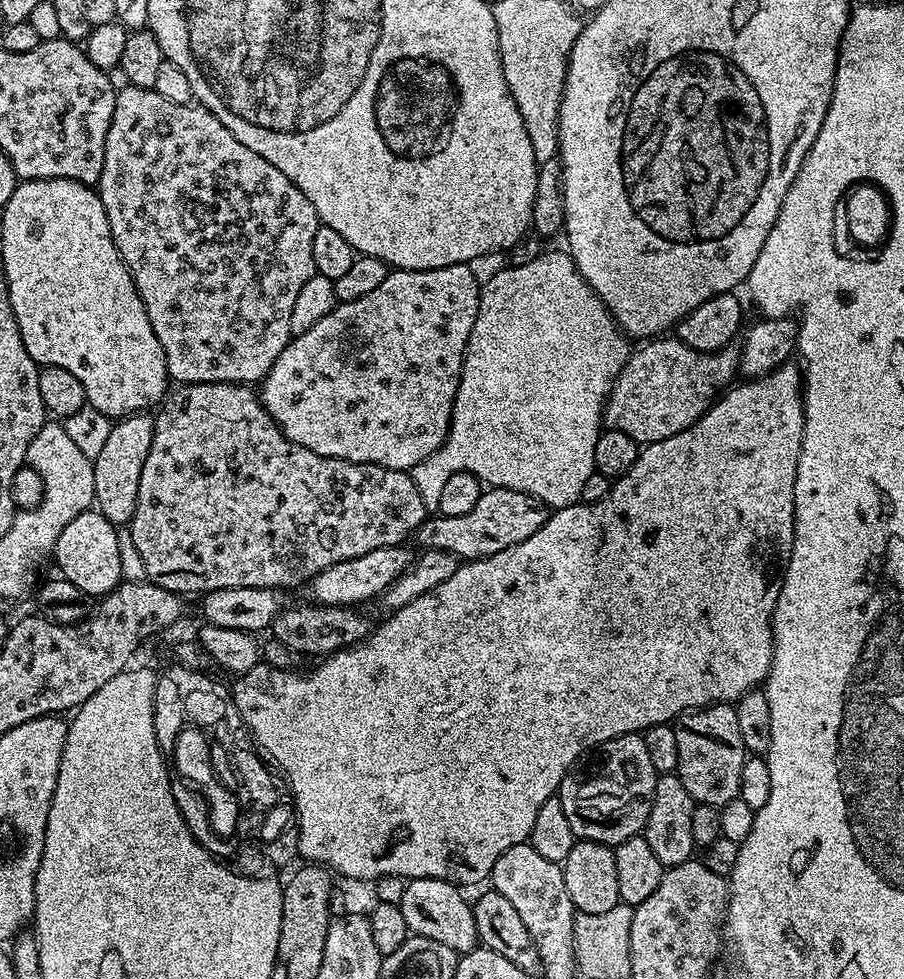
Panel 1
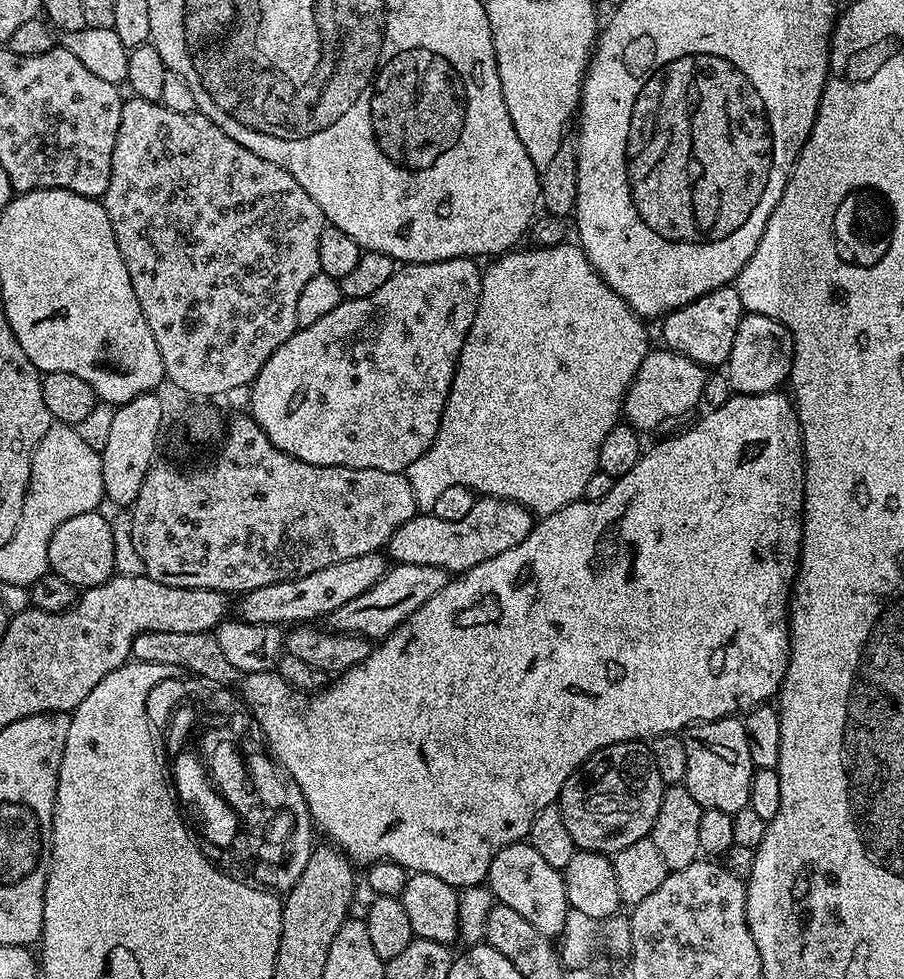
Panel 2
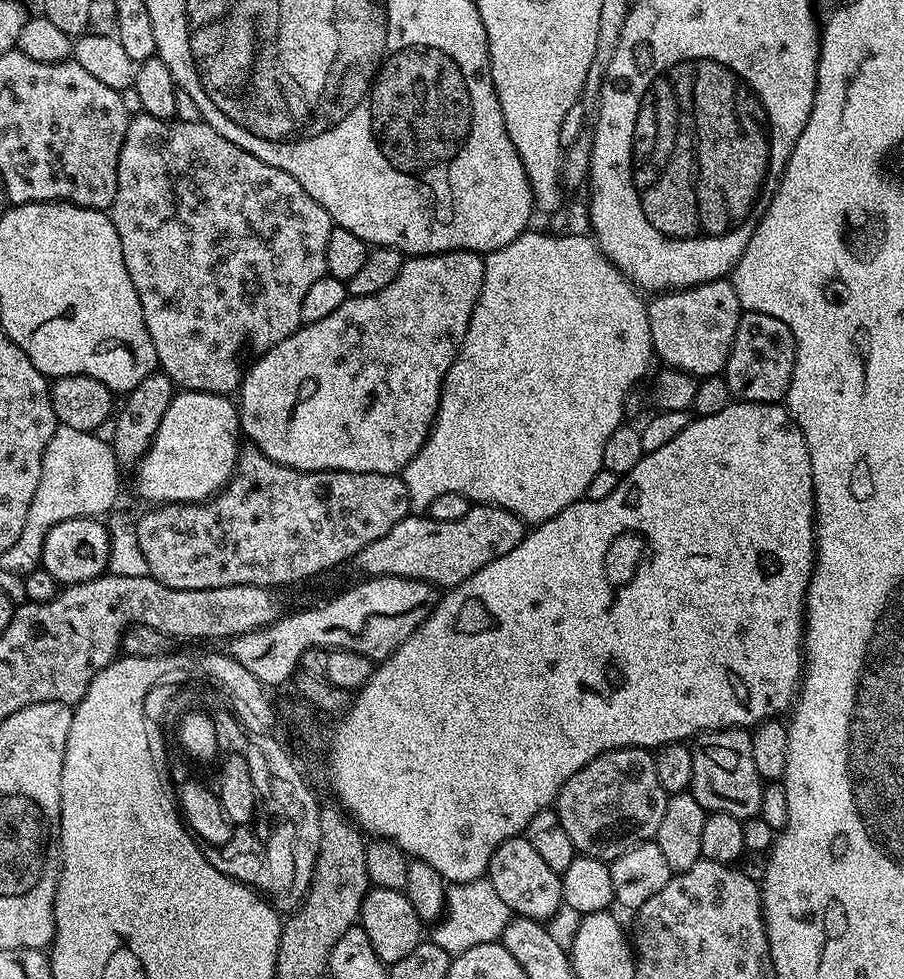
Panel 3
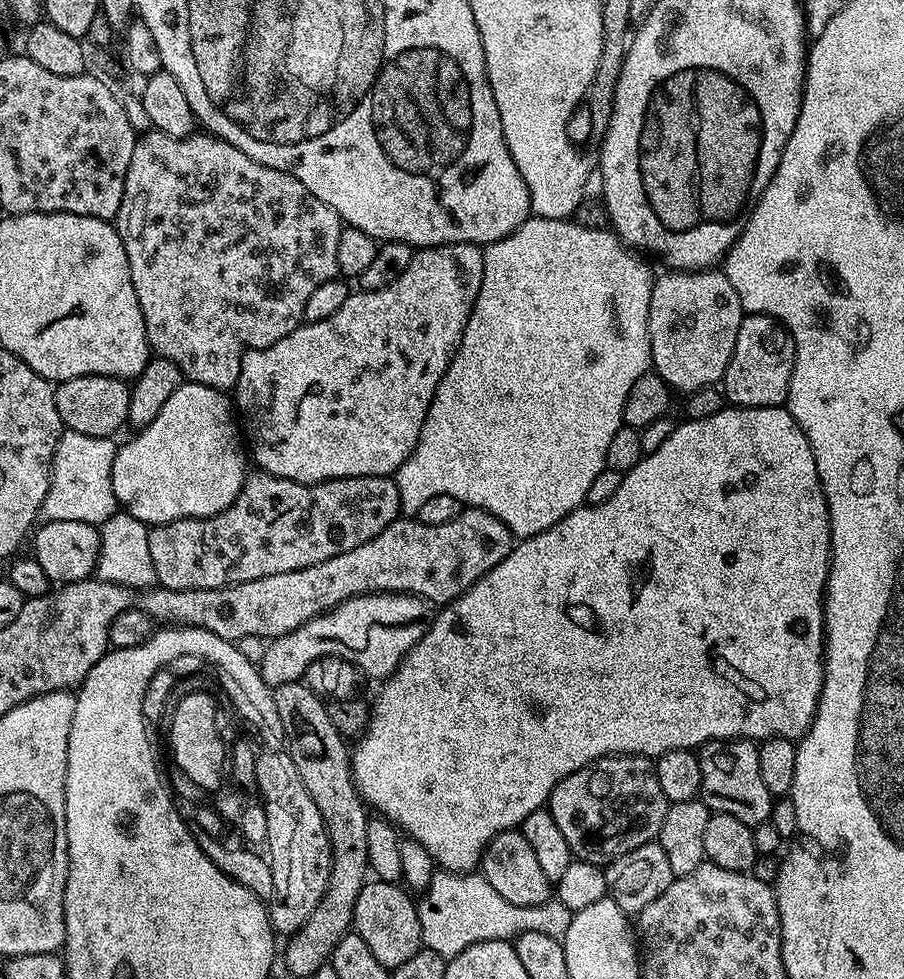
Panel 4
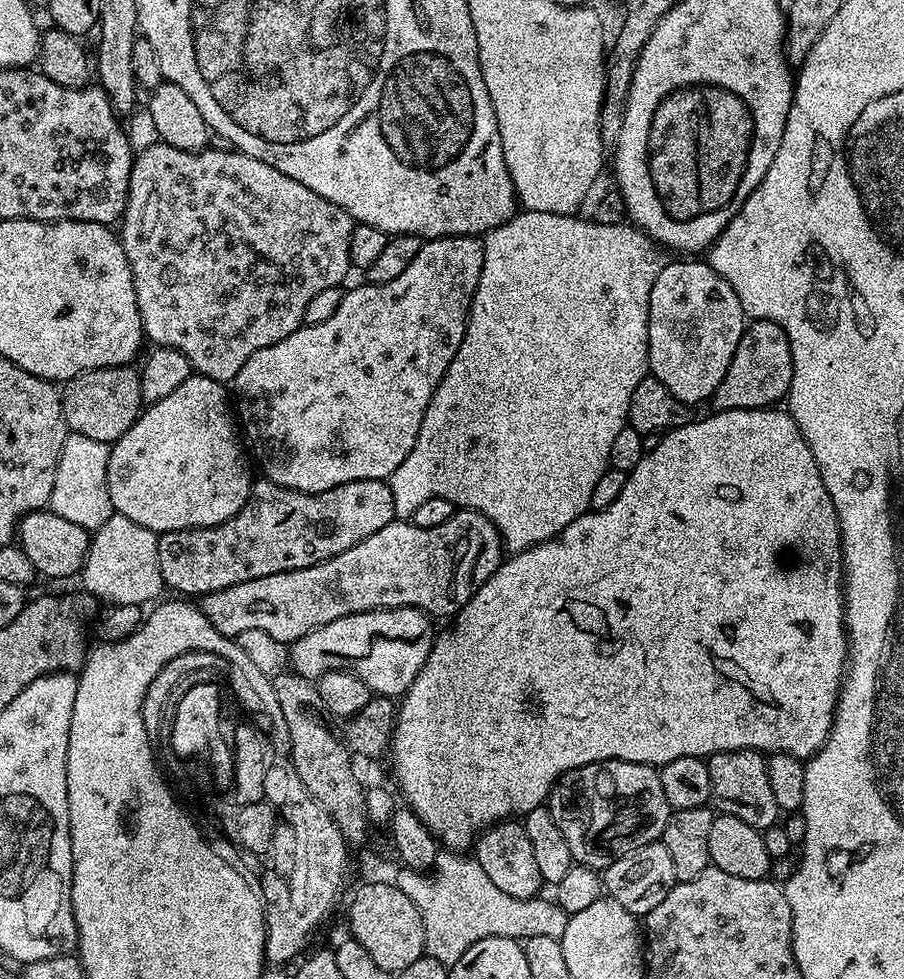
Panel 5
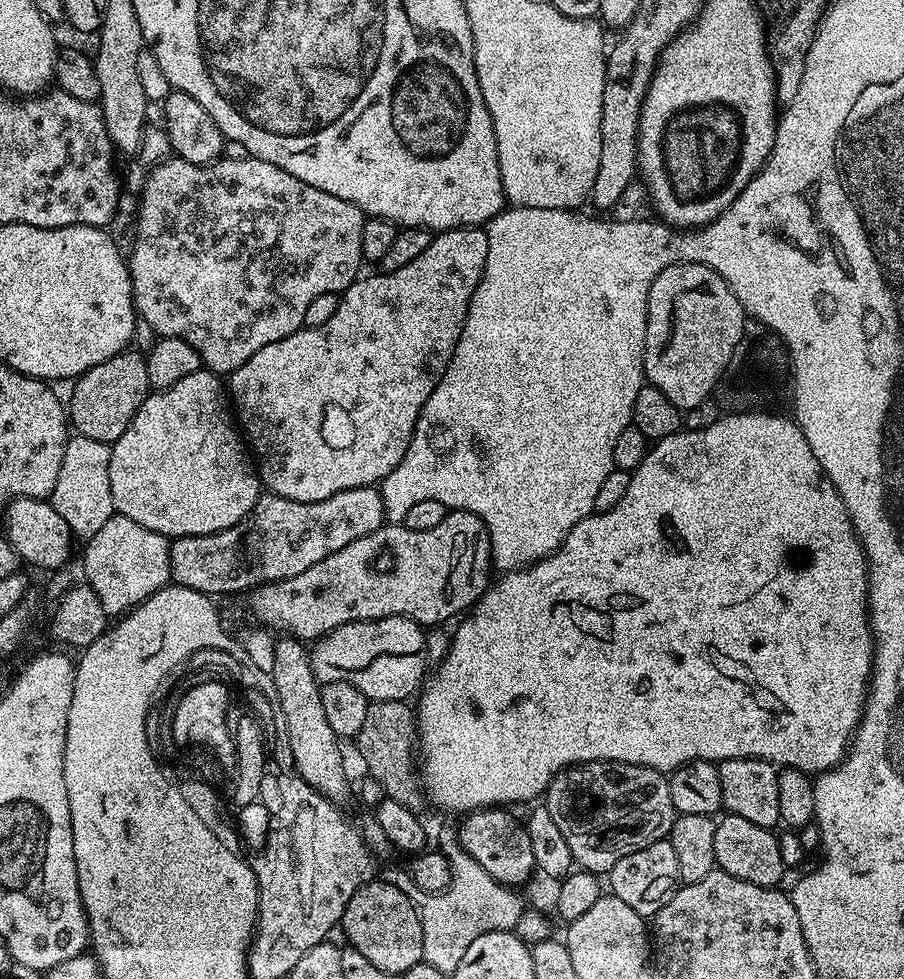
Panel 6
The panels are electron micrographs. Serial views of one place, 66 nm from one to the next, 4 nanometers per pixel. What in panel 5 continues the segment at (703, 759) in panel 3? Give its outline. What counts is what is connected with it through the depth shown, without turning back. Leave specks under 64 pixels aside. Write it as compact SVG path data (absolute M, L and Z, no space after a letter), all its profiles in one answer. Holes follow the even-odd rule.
M750 750L719 752L707 757L707 761L714 804L723 815L742 818L742 822L761 830L778 823L782 813L778 802L774 802L774 793L770 790L768 762L761 753Z

